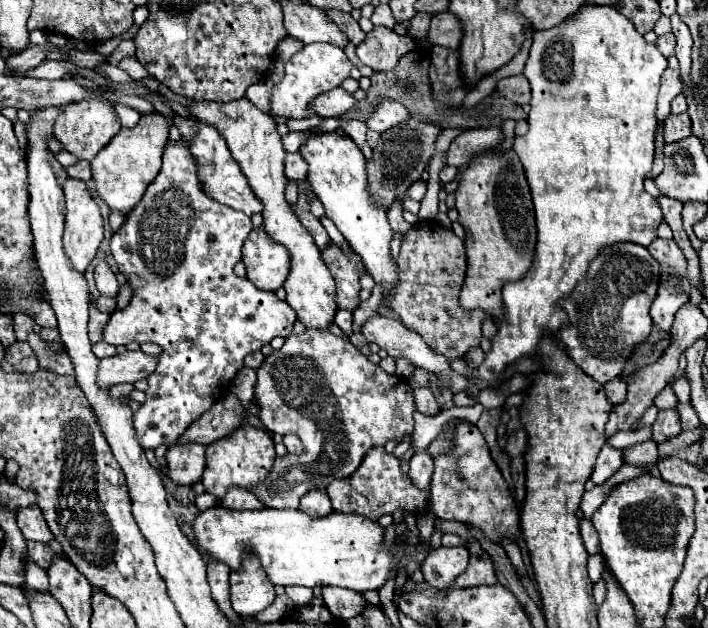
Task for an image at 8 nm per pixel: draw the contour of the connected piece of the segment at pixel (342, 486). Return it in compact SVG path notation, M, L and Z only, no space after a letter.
M372 448L352 476L344 480L334 480L326 490L332 500L332 508L336 512L346 512L346 514L354 512L370 520L378 520L384 514L392 514L396 508L410 510L414 514L416 512L422 514L424 508L428 510L428 494L424 494L422 490L416 490L416 486L412 486L406 474L402 476L400 460L388 454L384 448Z

